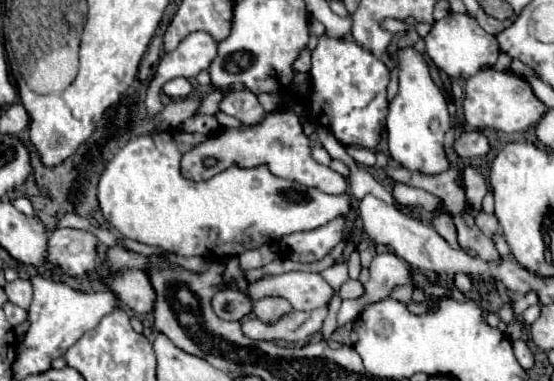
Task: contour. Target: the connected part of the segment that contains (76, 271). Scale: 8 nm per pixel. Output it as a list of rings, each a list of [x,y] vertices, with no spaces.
[[[54,229],[48,239],[48,263],[62,275],[86,279],[96,269],[96,245],[94,233],[78,229]]]

